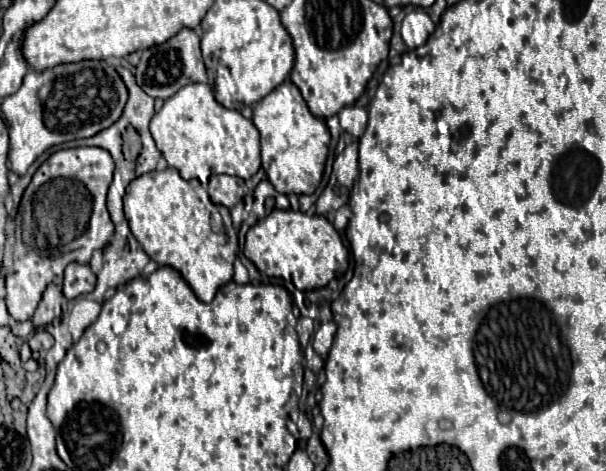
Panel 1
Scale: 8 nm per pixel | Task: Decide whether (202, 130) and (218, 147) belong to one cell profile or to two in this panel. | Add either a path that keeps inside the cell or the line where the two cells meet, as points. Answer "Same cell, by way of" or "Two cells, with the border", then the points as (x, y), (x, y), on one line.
Same cell, by way of (212, 135)

